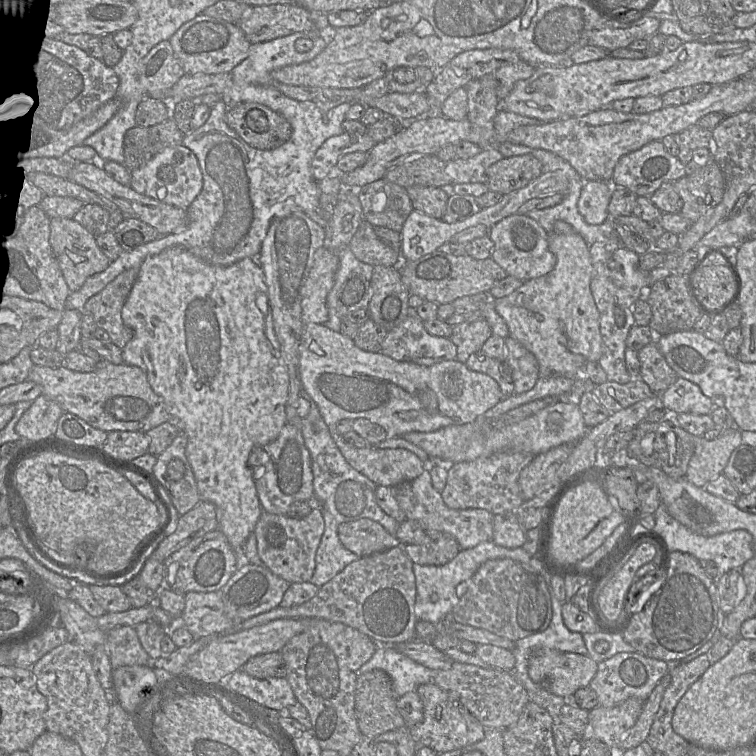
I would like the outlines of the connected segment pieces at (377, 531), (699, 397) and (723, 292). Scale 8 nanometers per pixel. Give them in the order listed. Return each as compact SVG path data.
M367 518L340 524L338 537L346 549L359 557L401 546L396 536L389 534L378 522Z
M678 377L674 384L660 394L660 402L671 415L711 415L715 407L715 402L705 396L697 384L682 377Z
M725 265L702 266L692 278L698 300L711 311L721 309L736 292L734 278Z

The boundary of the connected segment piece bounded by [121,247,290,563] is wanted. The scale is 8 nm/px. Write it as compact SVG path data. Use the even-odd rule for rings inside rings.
M172 247L143 261L137 278L122 307L121 317L123 323L133 330L132 339L122 348L123 362L138 366L146 373L151 387L163 398L167 411L174 419L179 430L183 430L187 434L186 457L193 469L200 501L209 501L215 505L218 530L226 536L240 563L244 563L243 546L249 535L254 532L263 511L253 477L253 470L248 465L249 455L254 447L265 447L274 441L287 423L286 401L290 385L280 344L274 330L272 307L263 270L257 260L253 258L244 258L230 266L219 266L206 263L185 248Z

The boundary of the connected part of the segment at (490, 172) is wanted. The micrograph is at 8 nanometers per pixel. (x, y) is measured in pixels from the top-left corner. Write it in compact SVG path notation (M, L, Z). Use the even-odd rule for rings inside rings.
M531 154L502 158L486 171L489 191L502 195L527 186L542 174L541 162Z

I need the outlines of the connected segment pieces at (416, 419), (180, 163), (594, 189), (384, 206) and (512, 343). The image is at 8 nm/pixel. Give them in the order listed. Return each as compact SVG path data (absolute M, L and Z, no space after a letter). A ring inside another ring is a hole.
M324 324L304 325L299 344L299 371L302 389L316 403L332 437L340 420L357 418L366 418L383 427L388 437L400 437L409 432L432 432L450 425L471 423L502 400L500 387L493 378L470 370L457 359L432 365L396 361L382 353L358 348L352 338Z
M178 145L163 149L140 168L133 170L130 187L139 194L187 209L202 190L203 176L195 154L184 145Z
M585 181L578 201L578 209L584 220L591 225L599 225L609 217L608 205L613 193L613 185L606 181Z
M385 178L358 188L364 221L401 232L414 210L407 189Z
M508 336L506 343L506 363L512 373L514 393L521 394L532 389L539 379L539 366L535 356L517 340Z

